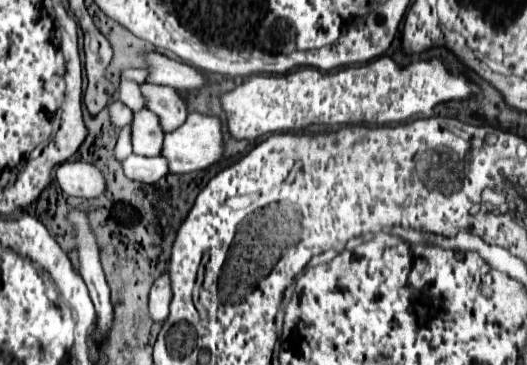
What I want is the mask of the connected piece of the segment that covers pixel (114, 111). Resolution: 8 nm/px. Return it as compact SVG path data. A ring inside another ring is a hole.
M112 101L108 105L108 111L110 111L110 123L116 129L122 129L122 127L126 127L132 121L132 111L124 103L120 103L120 101Z

